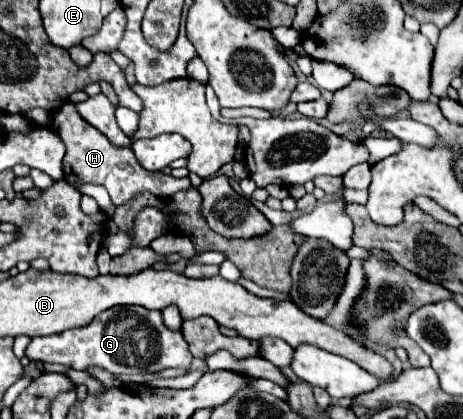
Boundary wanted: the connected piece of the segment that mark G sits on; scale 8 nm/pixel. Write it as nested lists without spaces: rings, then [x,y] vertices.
[[[111,307],[93,319],[91,325],[69,329],[63,333],[33,337],[25,349],[31,361],[61,363],[77,371],[85,371],[91,365],[101,365],[113,375],[125,373],[155,373],[167,367],[189,369],[191,351],[181,333],[173,333],[165,327],[161,311],[149,311],[145,307]]]

